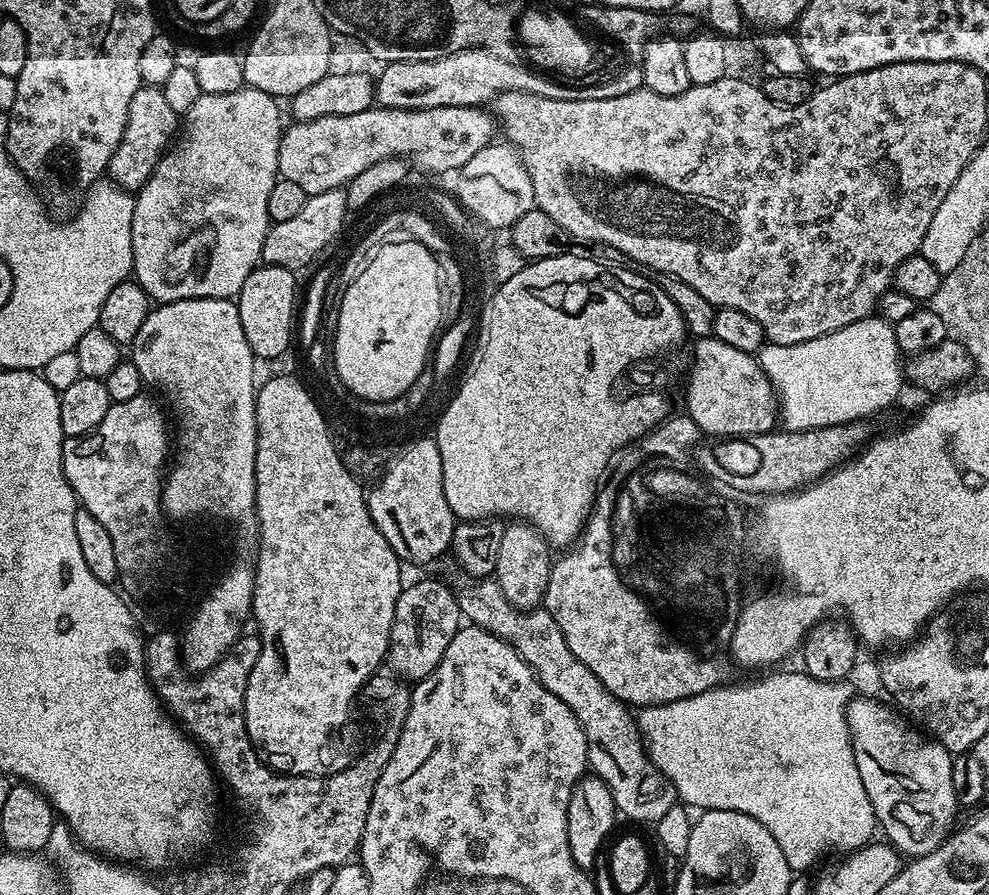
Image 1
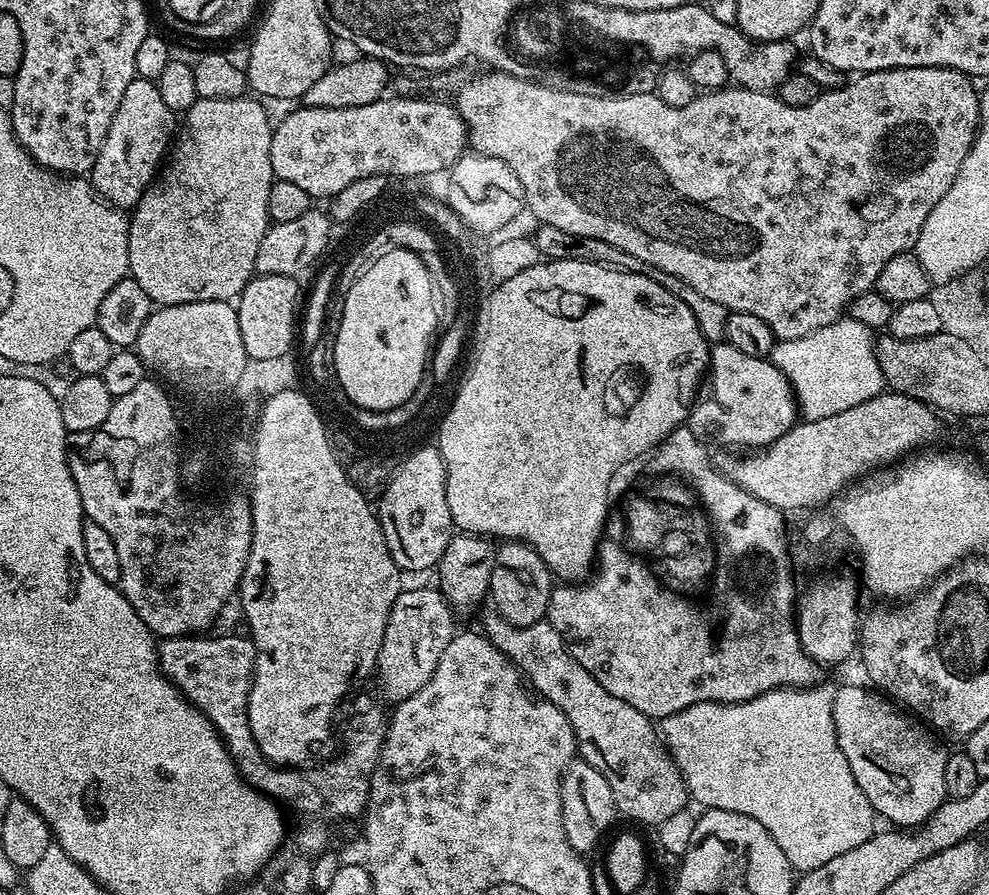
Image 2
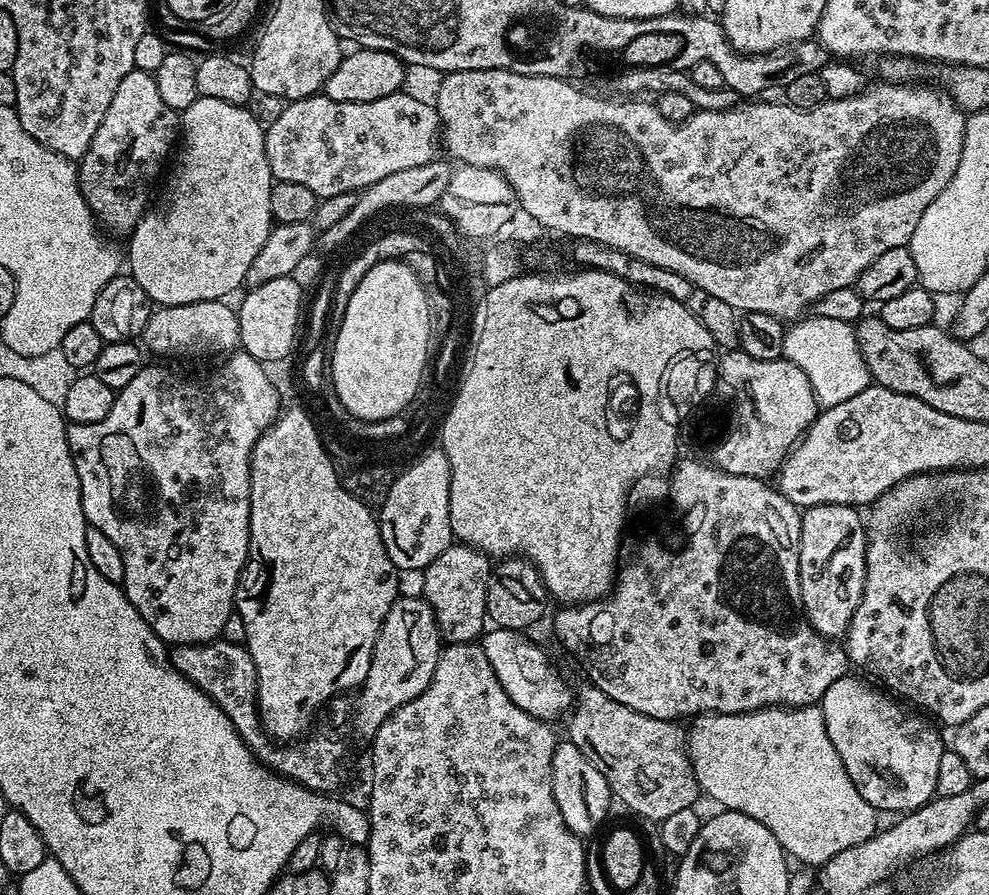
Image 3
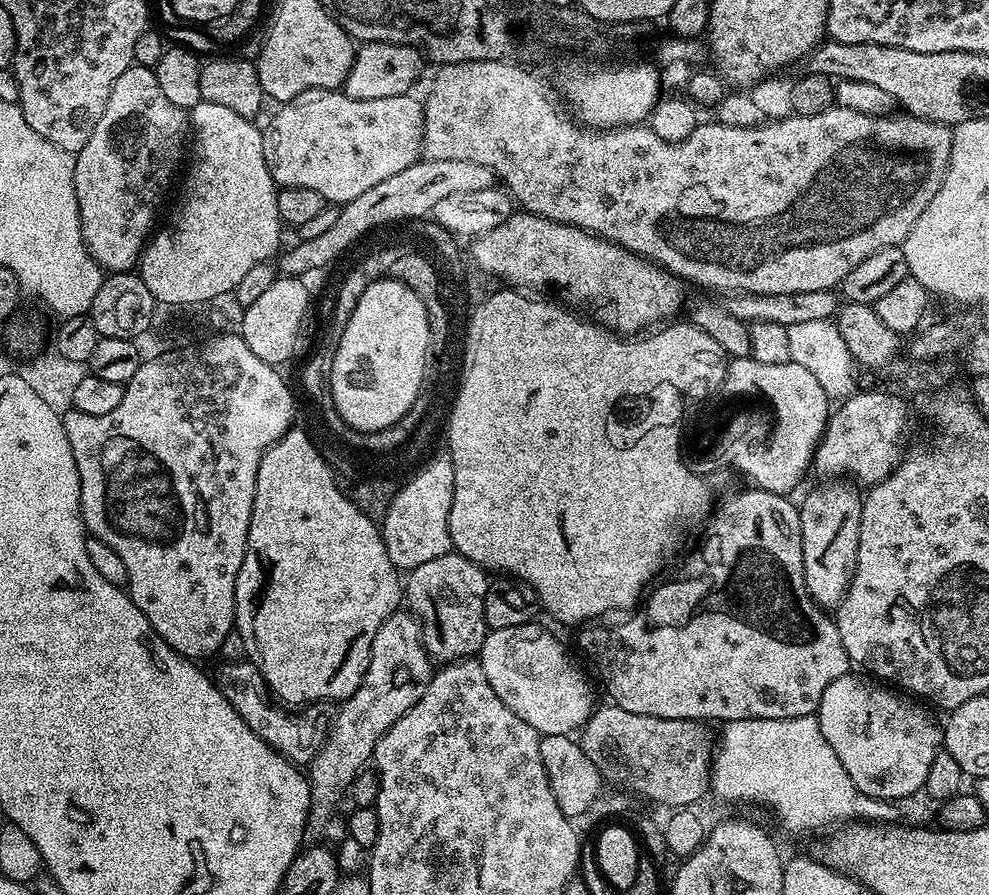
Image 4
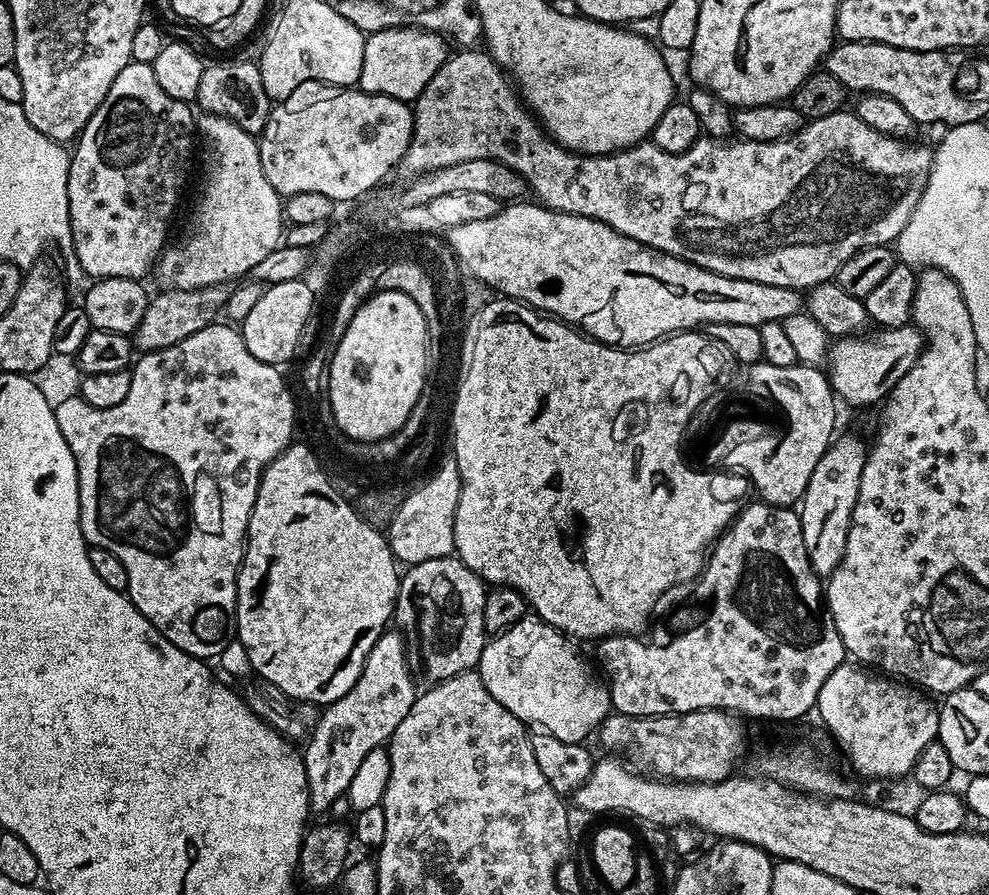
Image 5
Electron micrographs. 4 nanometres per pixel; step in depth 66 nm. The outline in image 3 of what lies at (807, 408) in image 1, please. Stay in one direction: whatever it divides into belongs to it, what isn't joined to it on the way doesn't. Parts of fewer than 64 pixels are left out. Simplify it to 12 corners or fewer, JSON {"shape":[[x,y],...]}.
{"shape":[[808,314],[783,359],[810,378],[821,409],[870,383],[856,329]]}

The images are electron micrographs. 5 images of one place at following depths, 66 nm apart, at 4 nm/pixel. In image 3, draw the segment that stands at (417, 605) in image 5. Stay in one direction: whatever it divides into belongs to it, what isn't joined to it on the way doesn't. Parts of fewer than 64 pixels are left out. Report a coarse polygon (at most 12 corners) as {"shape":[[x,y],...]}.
{"shape":[[453,542],[423,569],[448,644],[486,628],[490,560]]}

